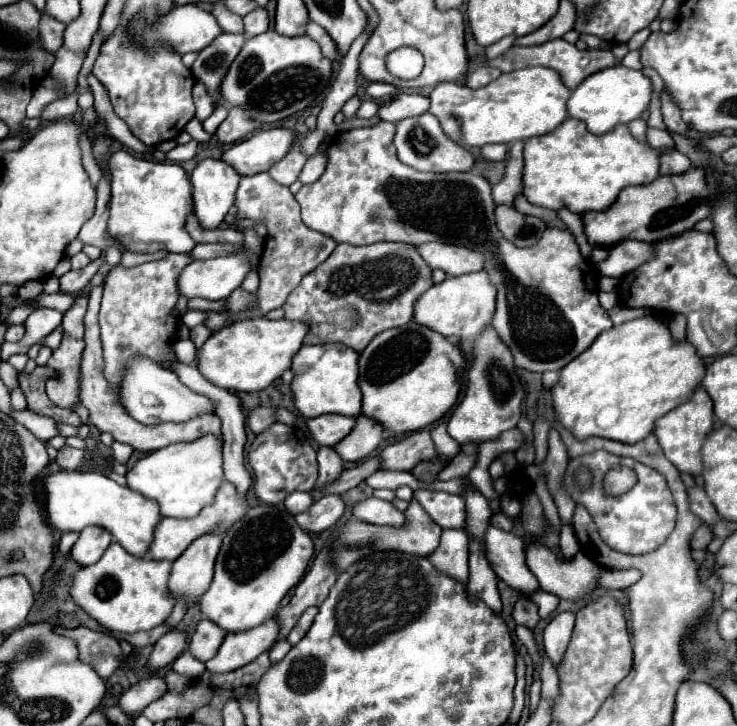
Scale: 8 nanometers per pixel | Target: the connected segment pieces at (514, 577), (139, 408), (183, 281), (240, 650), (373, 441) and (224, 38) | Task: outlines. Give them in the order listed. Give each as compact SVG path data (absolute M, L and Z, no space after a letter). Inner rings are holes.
M489 524L483 534L483 546L491 568L505 584L525 594L539 590L537 578L525 564L521 536Z
M139 356L127 364L121 390L127 414L131 414L131 418L145 426L155 426L163 422L187 422L201 414L213 412L213 402L207 400L207 396L189 390L171 370L165 370L159 364Z
M243 254L197 260L183 268L179 276L179 292L187 298L223 300L241 286L249 272L251 262Z
M271 618L263 626L257 626L255 630L227 634L215 658L211 658L205 666L213 674L233 672L255 660L259 654L263 654L275 642L277 634L279 634L279 626L275 624L275 618Z
M359 416L353 432L345 440L341 440L335 446L335 450L345 462L359 462L371 456L379 448L379 444L385 440L385 436L387 432L381 424L373 422L373 418Z
M223 32L207 48L203 48L199 52L195 64L191 66L193 76L207 86L209 94L217 102L221 102L221 98L219 98L219 84L221 84L225 72L229 70L231 62L235 60L235 56L239 54L241 46L245 44L245 40L247 40L245 34Z

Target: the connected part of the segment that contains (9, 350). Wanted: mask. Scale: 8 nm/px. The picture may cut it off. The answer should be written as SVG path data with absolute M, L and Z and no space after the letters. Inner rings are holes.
M37 308L25 320L25 336L21 342L5 342L1 350L1 360L7 360L13 354L27 354L33 344L39 344L47 334L51 334L61 324L61 312L53 308Z

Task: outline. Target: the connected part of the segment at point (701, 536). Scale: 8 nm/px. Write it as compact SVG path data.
M701 524L699 528L697 528L697 532L693 534L693 538L691 538L691 548L693 550L705 550L707 548L707 544L711 542L711 532L709 532L709 528L705 526L705 524Z

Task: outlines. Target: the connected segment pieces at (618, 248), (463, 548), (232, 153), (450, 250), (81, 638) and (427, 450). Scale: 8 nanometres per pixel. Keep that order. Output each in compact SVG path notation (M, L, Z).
M623 240L609 248L609 256L597 264L599 276L619 278L633 272L637 266L653 258L653 246L637 240Z
M443 530L439 548L429 554L429 562L437 572L447 574L449 578L461 582L463 586L469 582L469 538L461 530Z
M269 128L269 130L261 130L237 144L233 144L225 154L223 160L227 164L231 164L241 176L249 176L249 174L259 174L259 172L267 172L277 160L281 160L293 146L293 142L299 140L299 132L295 128Z
M427 242L417 246L417 250L431 268L441 268L449 276L461 276L483 270L483 254L479 254L477 250L467 250L465 246Z
M55 626L55 632L75 640L79 648L79 660L93 666L95 672L105 680L123 664L121 662L123 652L119 640L101 630L91 630L85 626L67 630L63 626Z
M417 430L403 440L397 440L395 444L383 448L379 454L381 466L379 470L413 470L423 460L435 460L437 448L429 436L427 430Z

